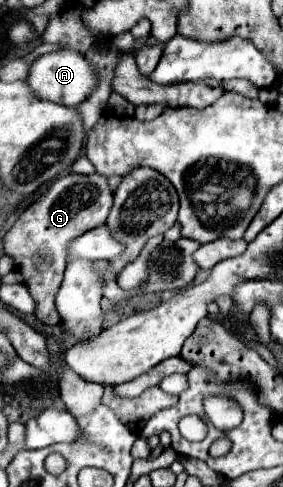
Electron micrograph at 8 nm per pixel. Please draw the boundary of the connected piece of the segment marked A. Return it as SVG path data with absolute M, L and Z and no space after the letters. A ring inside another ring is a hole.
M55 50L55 52L39 56L31 64L25 82L31 88L31 92L35 94L35 98L73 108L73 106L81 104L89 96L89 92L95 88L97 74L95 74L95 68L85 60L83 54L73 52L73 50Z

